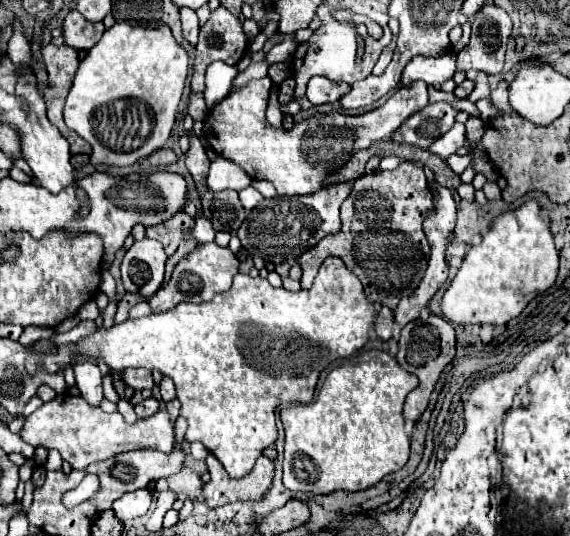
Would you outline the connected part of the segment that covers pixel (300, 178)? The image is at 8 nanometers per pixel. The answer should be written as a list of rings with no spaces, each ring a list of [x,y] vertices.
[[[271,78],[249,82],[239,92],[223,98],[205,118],[205,138],[211,148],[239,164],[251,178],[269,180],[275,184],[279,196],[313,194],[321,188],[321,180],[339,170],[357,150],[365,150],[389,136],[415,112],[427,106],[427,84],[417,80],[411,86],[401,86],[381,108],[361,116],[345,114],[317,114],[301,124],[295,124],[289,132],[285,128],[271,128],[265,120],[267,96],[271,90]]]

